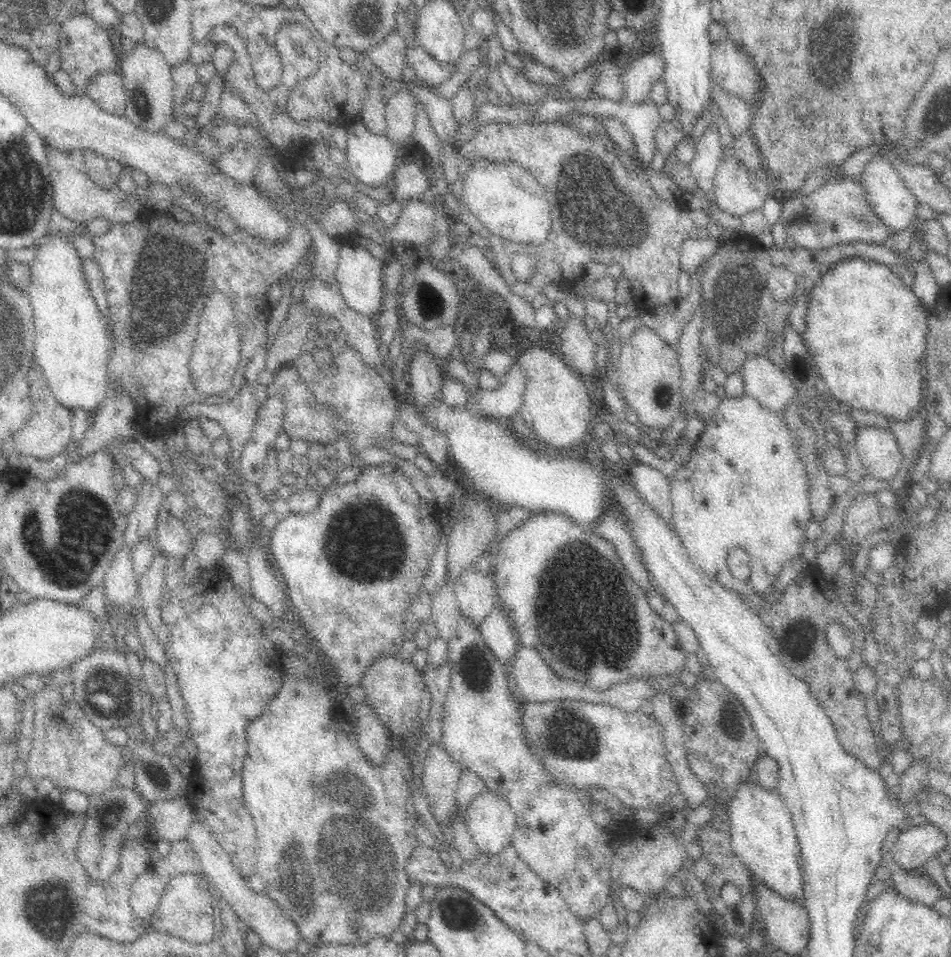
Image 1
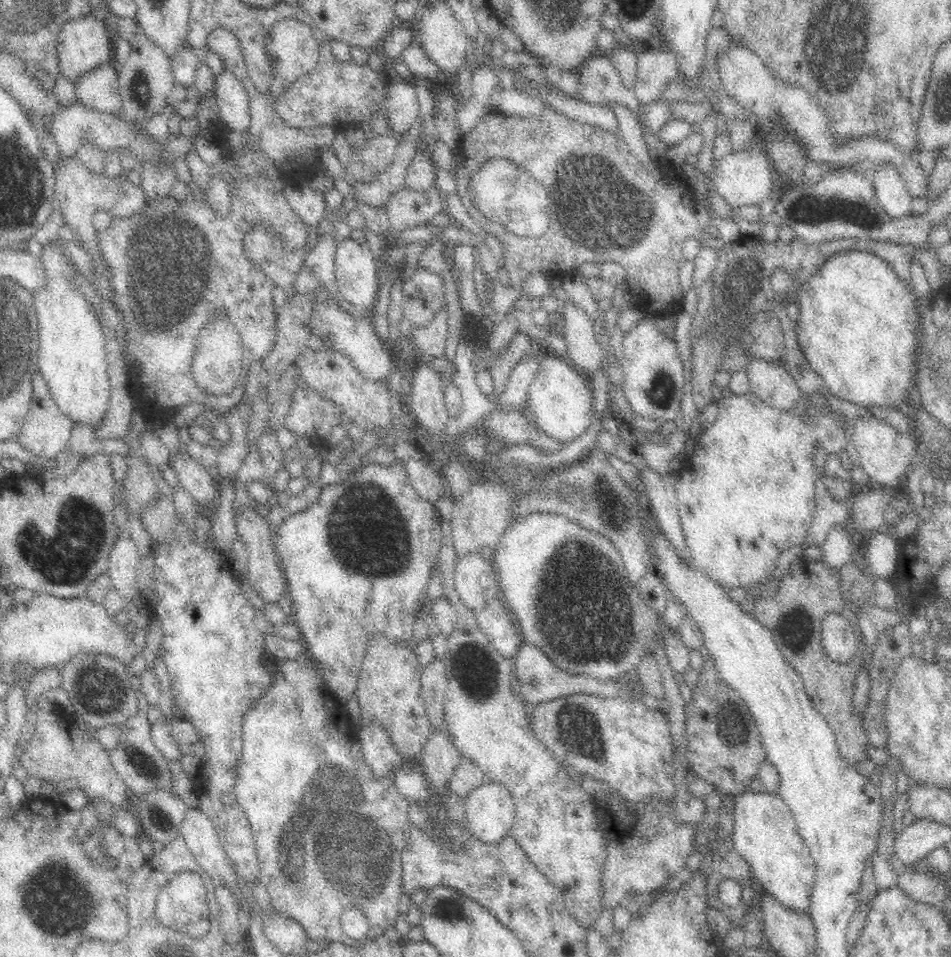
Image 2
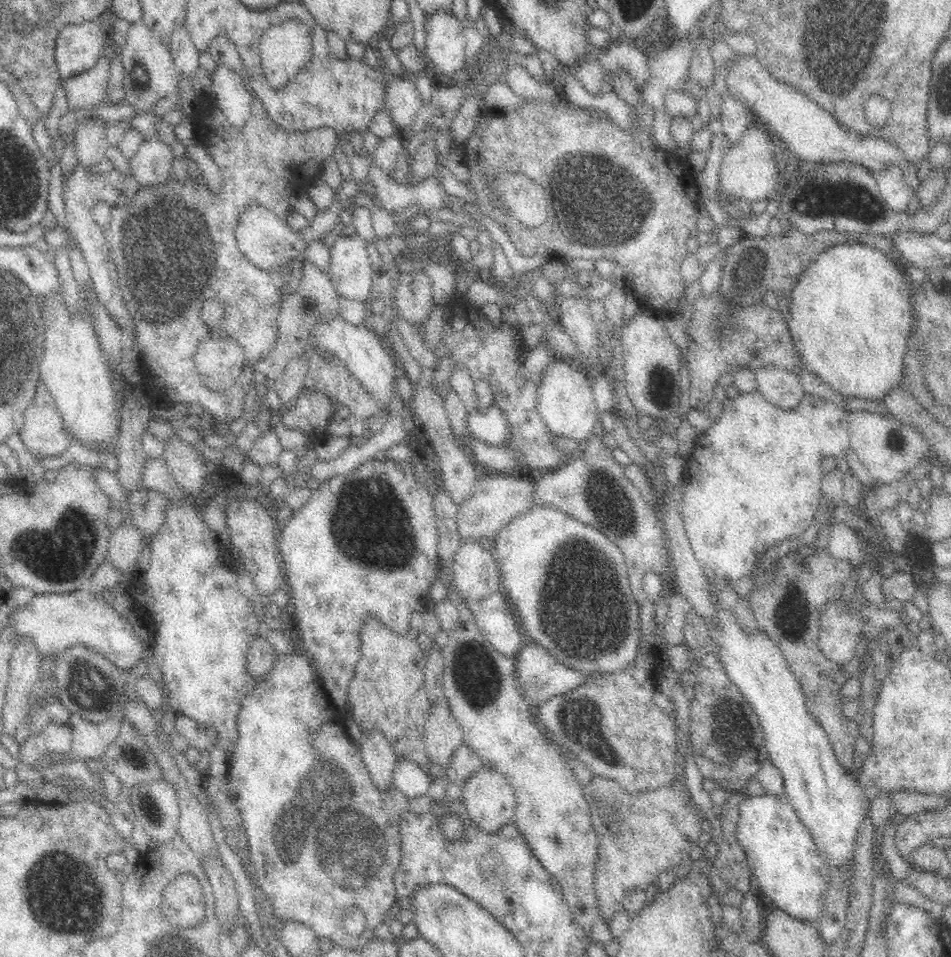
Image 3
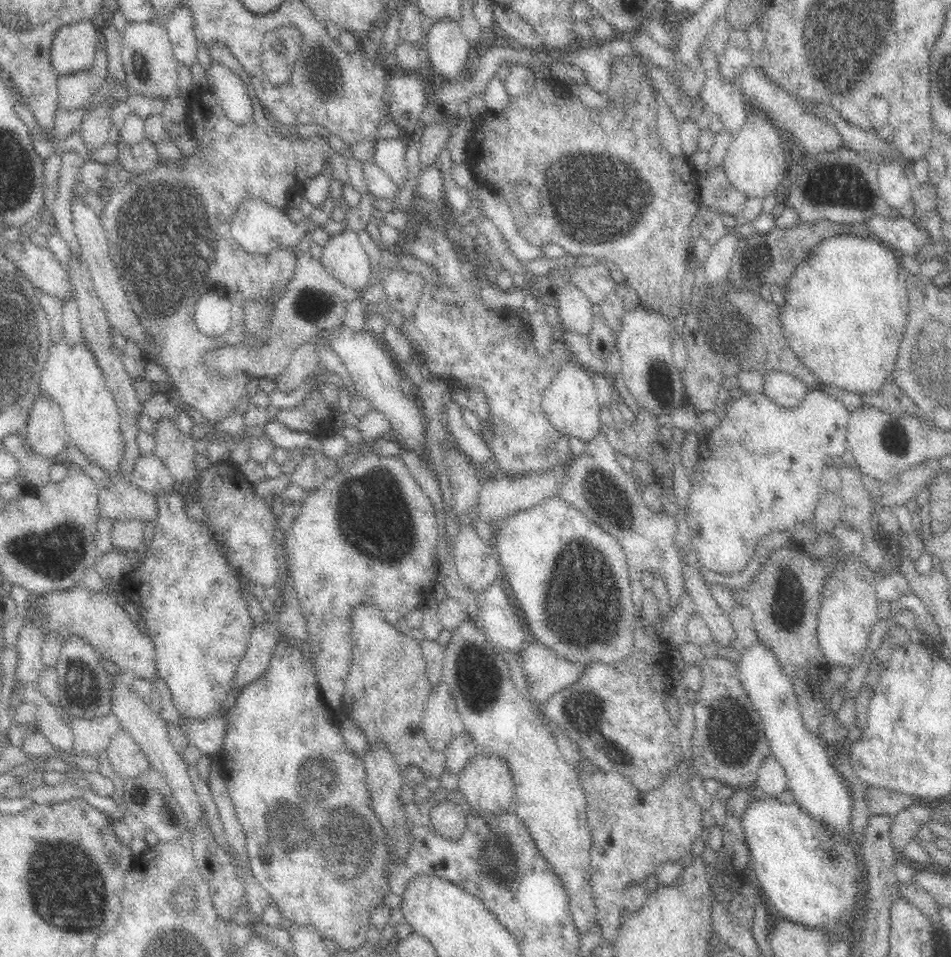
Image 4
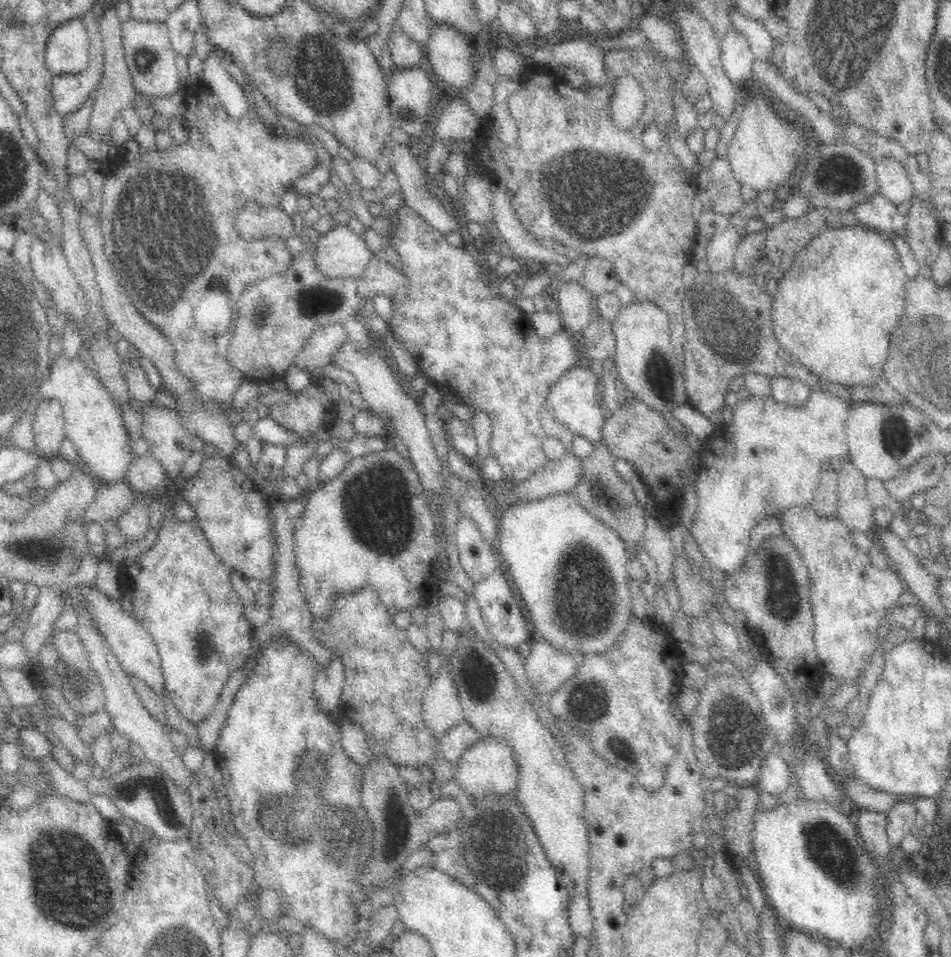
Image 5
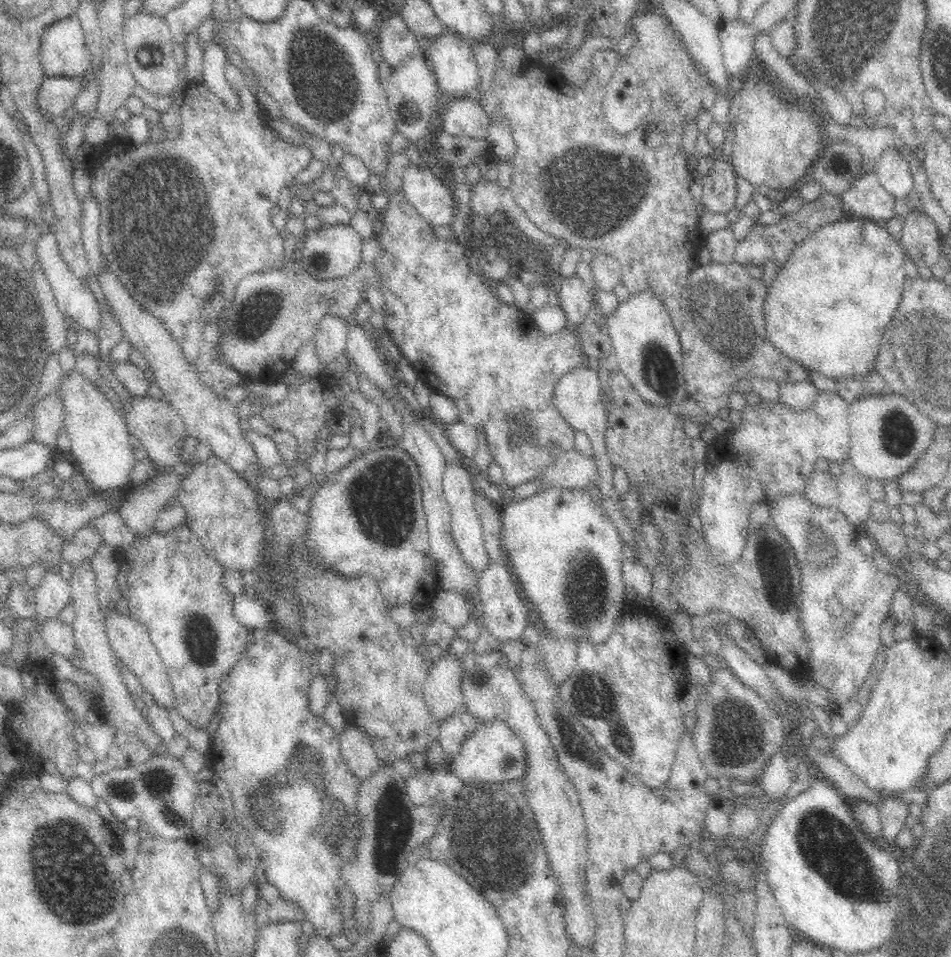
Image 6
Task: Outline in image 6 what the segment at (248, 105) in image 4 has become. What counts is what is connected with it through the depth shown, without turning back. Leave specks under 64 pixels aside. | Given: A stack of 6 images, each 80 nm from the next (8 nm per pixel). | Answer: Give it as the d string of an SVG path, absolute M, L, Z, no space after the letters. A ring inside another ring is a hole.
M216 42L210 43L203 51L203 78L202 82L210 92L213 92L230 112L235 113L241 109L237 88L234 88L225 77L225 50Z

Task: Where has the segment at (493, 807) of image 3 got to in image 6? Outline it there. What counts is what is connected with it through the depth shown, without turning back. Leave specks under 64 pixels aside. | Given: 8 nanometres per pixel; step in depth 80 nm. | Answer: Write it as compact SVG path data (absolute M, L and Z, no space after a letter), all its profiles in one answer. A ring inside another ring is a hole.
M502 721L477 723L476 732L462 743L460 754L451 762L450 770L460 782L478 786L478 784L502 784L502 782L520 782L526 768L525 751L520 739L510 731Z

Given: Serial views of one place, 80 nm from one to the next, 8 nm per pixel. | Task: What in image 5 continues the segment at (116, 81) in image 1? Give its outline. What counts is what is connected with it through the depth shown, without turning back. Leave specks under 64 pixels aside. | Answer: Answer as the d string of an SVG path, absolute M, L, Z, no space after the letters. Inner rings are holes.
M93 11L81 18L88 29L90 62L86 70L78 74L54 77L52 81L52 98L54 110L59 115L70 115L94 94L103 77L104 57L99 21L94 19Z

